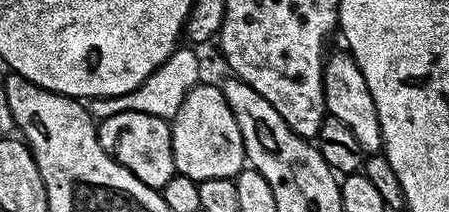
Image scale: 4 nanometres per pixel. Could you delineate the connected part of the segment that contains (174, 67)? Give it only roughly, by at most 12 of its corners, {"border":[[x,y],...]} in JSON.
{"border":[[198,51],[174,54],[137,90],[94,97],[98,122],[122,112],[174,120],[201,83]]}

